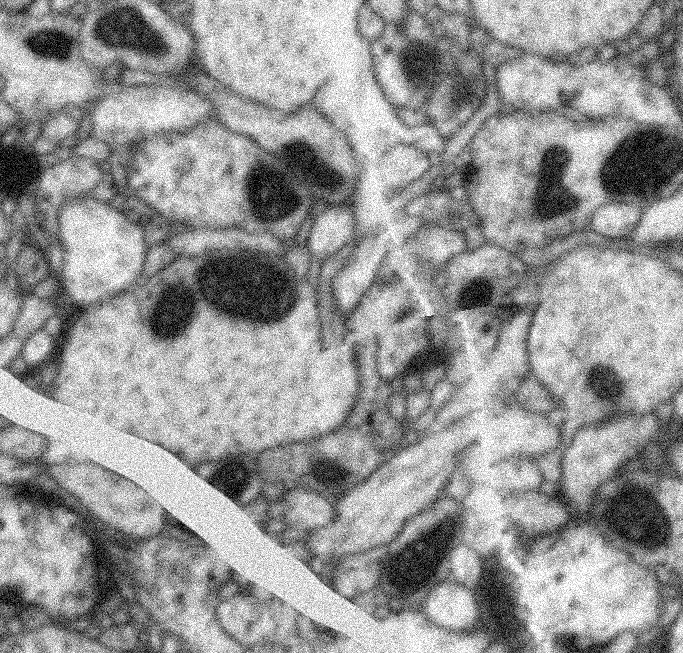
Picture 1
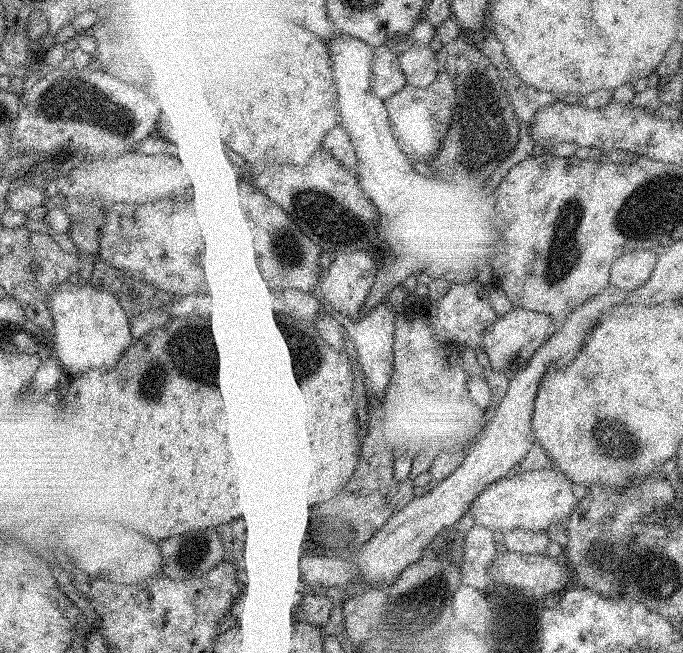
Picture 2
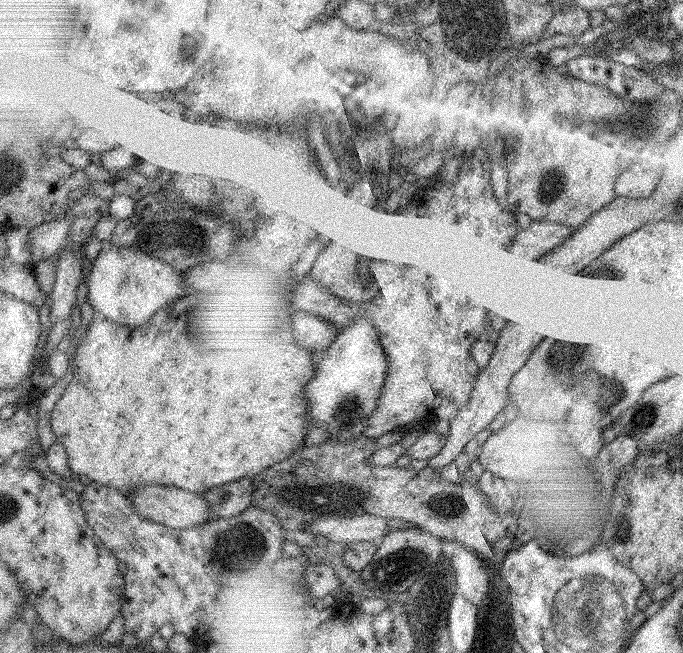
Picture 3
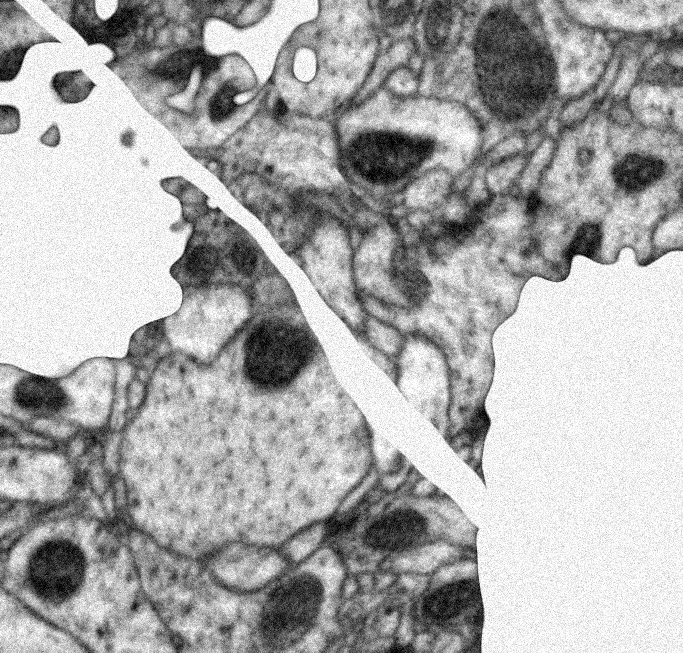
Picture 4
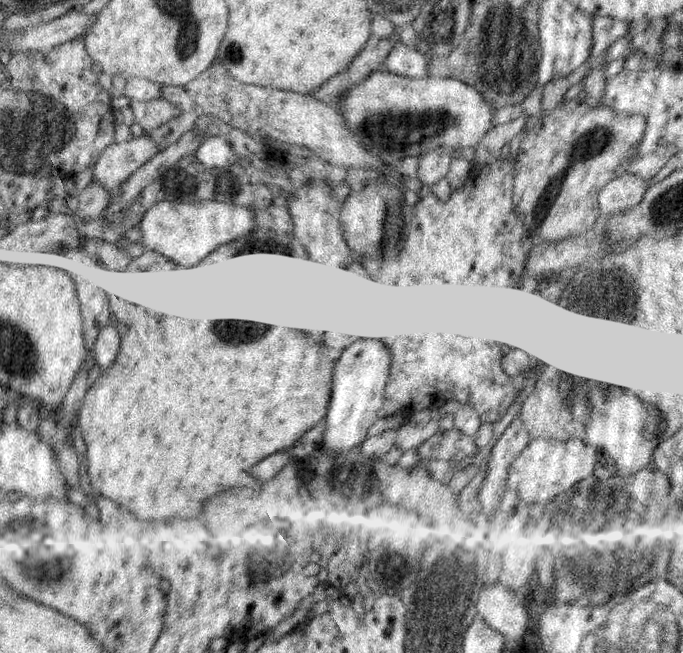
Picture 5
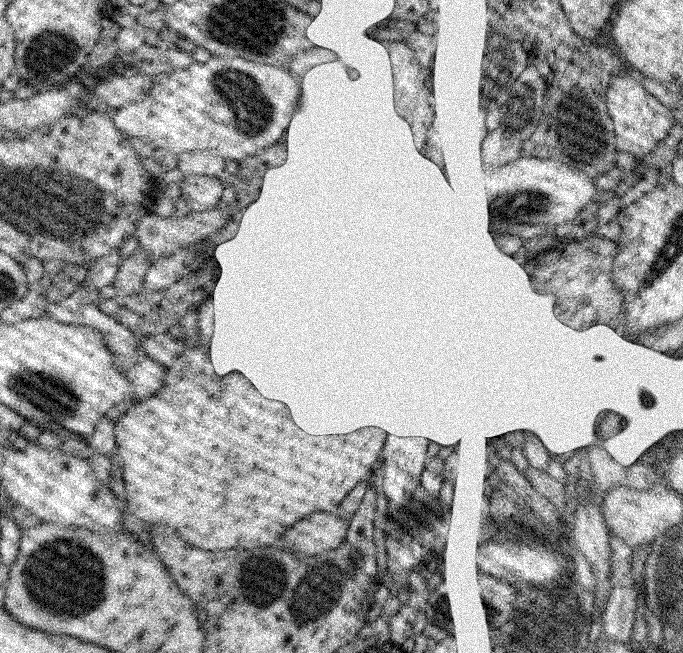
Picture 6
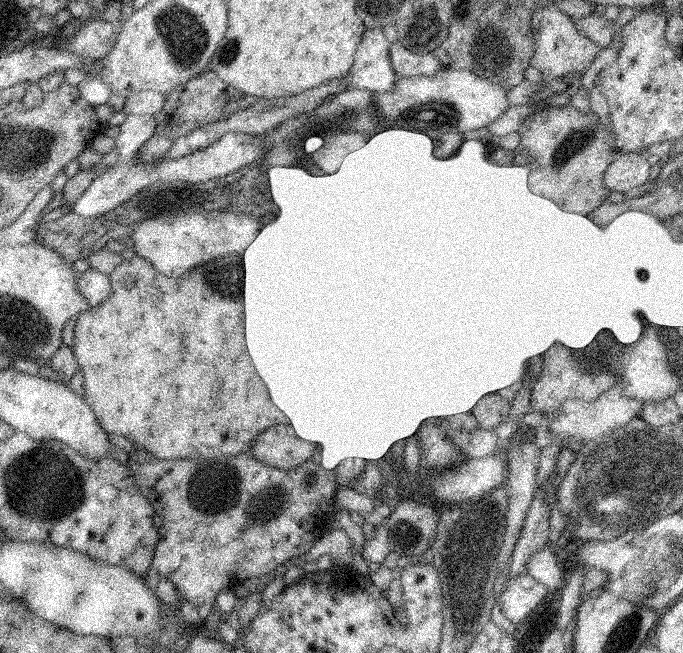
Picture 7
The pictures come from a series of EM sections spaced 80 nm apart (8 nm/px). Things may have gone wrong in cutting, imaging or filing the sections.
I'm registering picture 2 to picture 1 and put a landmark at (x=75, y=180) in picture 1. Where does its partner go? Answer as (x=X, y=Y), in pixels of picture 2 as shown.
(x=34, y=253)

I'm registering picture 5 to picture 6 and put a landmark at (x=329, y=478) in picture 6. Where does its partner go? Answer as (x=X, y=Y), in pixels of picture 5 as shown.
(x=254, y=437)

